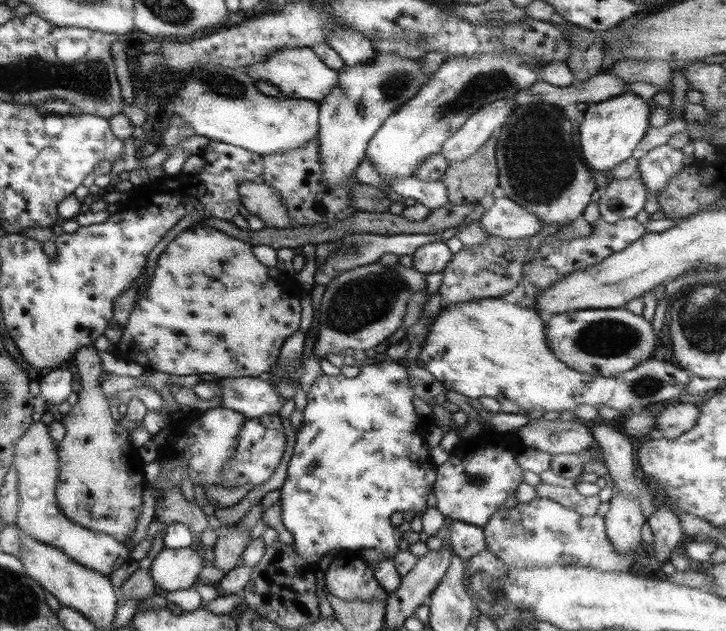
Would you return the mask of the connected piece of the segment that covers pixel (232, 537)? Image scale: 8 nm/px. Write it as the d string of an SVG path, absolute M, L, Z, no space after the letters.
M215 523L218 541L214 548L214 558L216 559L213 565L217 570L222 570L227 575L238 565L243 552L249 546L250 533L240 531L240 525L226 524L219 525Z

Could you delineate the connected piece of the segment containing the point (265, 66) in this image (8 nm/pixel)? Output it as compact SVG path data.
M310 47L278 49L266 61L258 61L257 64L247 66L245 70L252 80L261 80L274 86L282 97L314 100L318 104L330 94L334 84L338 83L337 71L328 68Z

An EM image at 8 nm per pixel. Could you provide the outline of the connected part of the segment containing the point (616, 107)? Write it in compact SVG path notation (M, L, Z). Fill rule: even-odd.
M635 93L598 103L590 103L585 110L584 122L580 126L580 154L588 168L599 171L610 170L632 157L634 148L649 130L651 106Z

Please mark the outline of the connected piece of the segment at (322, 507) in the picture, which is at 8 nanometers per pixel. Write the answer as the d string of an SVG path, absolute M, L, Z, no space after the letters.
M392 361L382 362L382 364L376 364L376 366L364 366L362 372L359 372L355 377L347 377L342 373L336 376L323 374L314 381L310 391L308 391L306 407L303 410L304 419L296 431L296 444L288 463L287 477L280 490L280 504L282 505L282 523L294 537L292 546L299 556L308 559L309 562L319 564L319 559L322 560L325 555L332 553L334 550L359 554L359 551L364 549L374 549L379 553L386 553L389 559L393 560L396 553L405 547L405 542L403 541L402 530L392 526L390 517L394 512L414 512L414 514L420 516L427 509L428 503L426 501L432 484L435 484L438 466L430 457L430 450L425 440L425 433L428 431L429 425L424 417L416 412L413 404L416 394L410 385L409 374L406 369L408 369L406 366L398 366Z

